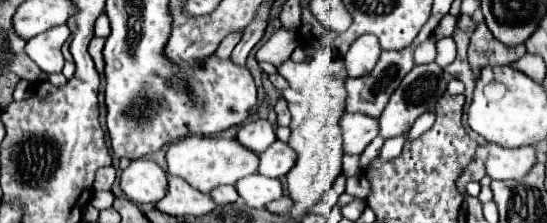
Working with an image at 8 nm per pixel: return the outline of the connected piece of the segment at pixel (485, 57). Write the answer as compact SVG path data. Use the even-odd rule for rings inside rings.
M480 22L476 32L470 36L470 48L468 48L468 62L470 64L480 64L480 70L486 66L502 66L510 64L526 54L526 46L518 48L506 48L502 46L484 26L485 22Z

